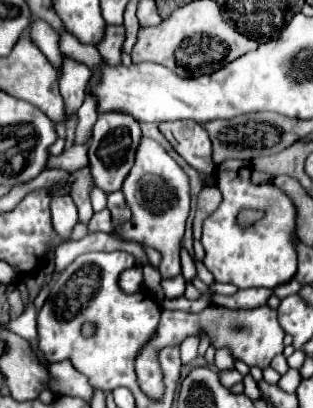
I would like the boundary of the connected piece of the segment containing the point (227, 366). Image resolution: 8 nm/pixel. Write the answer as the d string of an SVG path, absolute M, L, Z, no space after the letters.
M217 349L217 353L215 353L215 367L217 367L219 371L231 371L231 369L235 369L231 353L227 353L227 351L223 351L223 349Z

